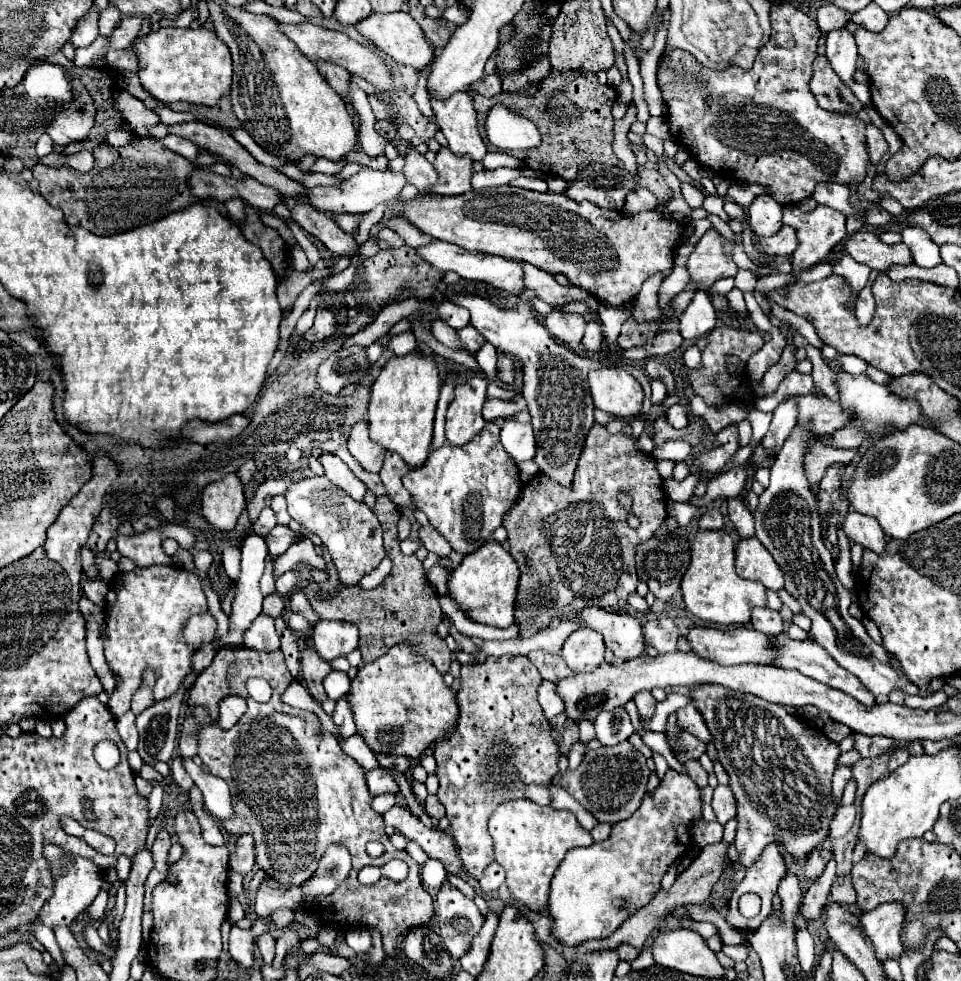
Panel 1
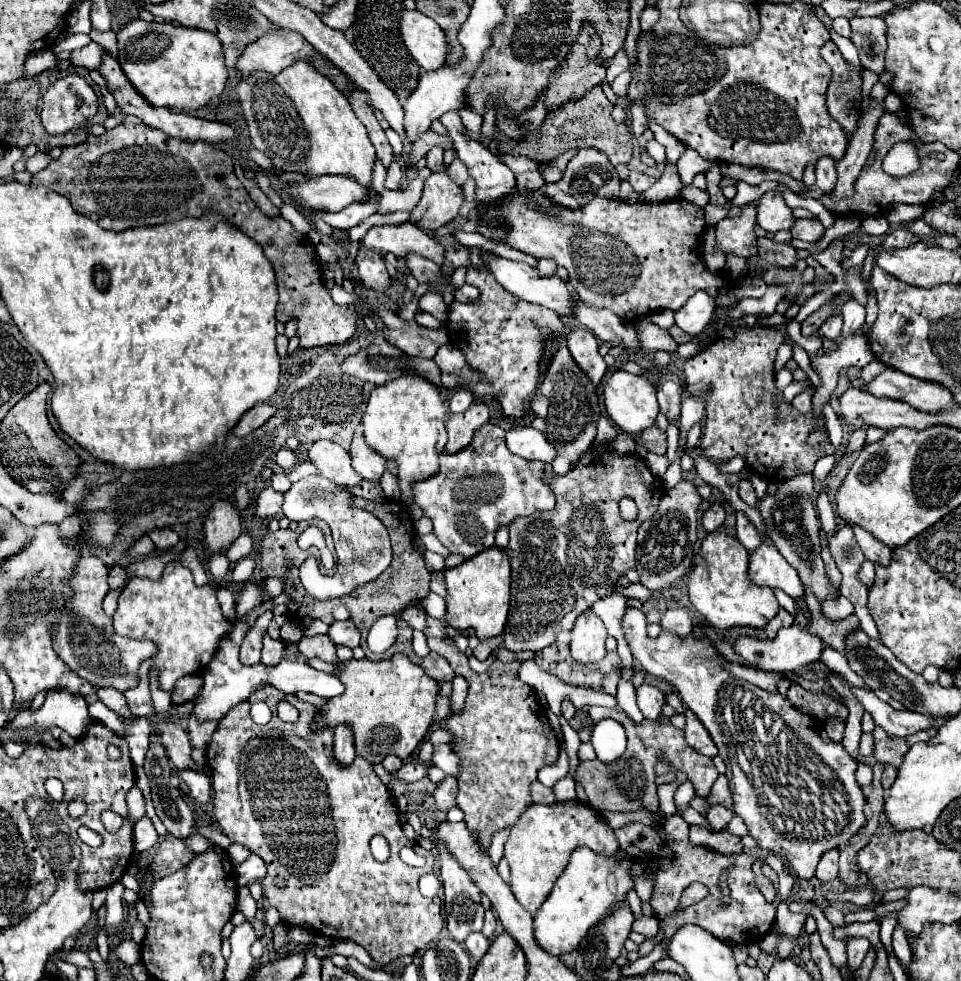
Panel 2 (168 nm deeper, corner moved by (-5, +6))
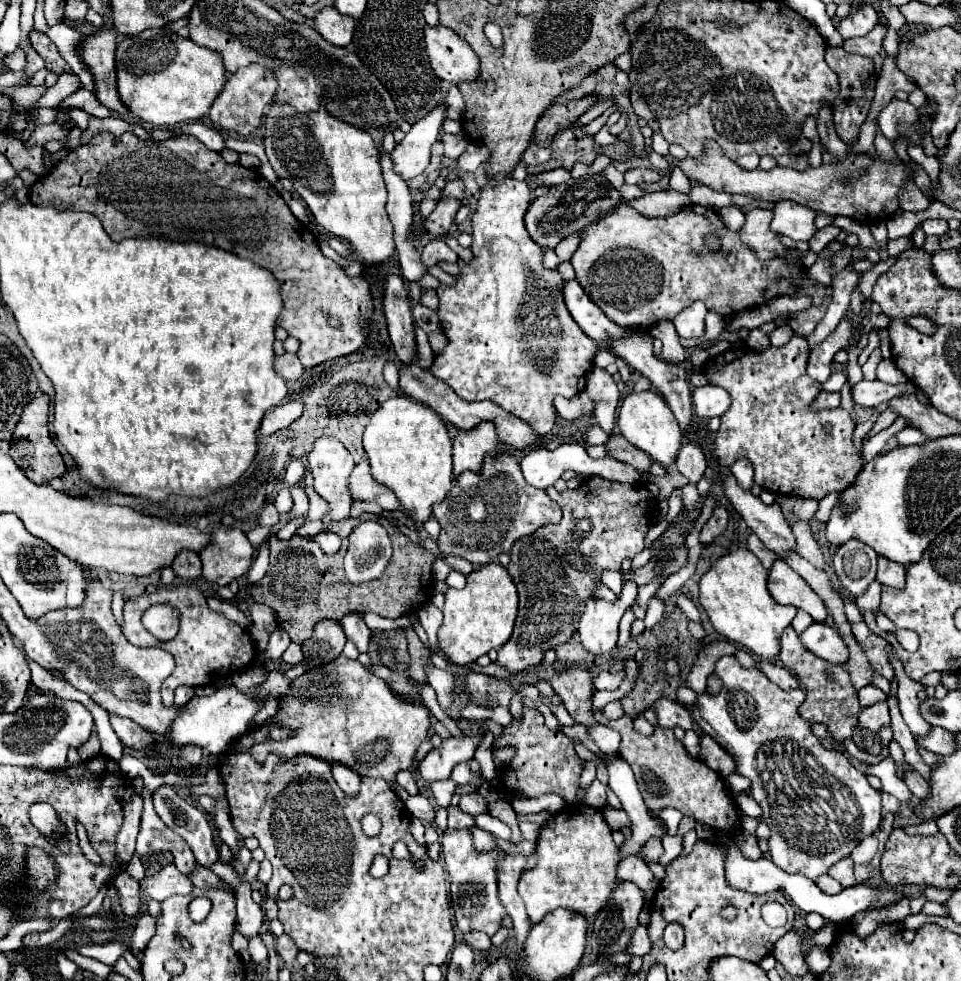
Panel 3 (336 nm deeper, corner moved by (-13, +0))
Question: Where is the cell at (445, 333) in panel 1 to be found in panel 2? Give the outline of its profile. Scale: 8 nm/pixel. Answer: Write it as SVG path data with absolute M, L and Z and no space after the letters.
M427 291L421 299L419 299L419 307L427 313L431 313L433 317L437 317L441 323L445 323L447 319L447 305L441 297L439 291Z

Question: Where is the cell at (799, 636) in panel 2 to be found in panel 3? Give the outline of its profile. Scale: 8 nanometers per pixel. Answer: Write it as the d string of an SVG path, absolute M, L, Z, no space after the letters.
M813 623L807 631L803 631L801 643L813 655L835 665L843 665L849 657L849 651L843 639L837 635L835 629L827 627L825 623Z

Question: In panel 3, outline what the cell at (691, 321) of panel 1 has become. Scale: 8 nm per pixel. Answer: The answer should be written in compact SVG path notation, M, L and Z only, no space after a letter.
M697 301L689 307L685 307L685 311L681 311L677 315L677 319L673 321L675 323L675 329L679 333L679 337L683 339L697 339L697 337L703 337L705 333L705 315L707 315L707 305Z

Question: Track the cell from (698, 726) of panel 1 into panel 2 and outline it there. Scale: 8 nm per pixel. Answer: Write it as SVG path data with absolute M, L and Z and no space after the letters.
M687 709L685 711L685 741L689 747L693 747L697 753L703 753L707 757L715 757L717 755L717 747L713 743L713 739L709 737L709 733L705 733L705 727L701 725L701 721L697 721L697 717L693 717L693 713Z

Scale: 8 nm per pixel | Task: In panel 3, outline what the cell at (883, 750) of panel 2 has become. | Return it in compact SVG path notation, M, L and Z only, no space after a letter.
M911 765L905 769L903 779L905 779L905 785L909 787L909 791L911 791L917 799L925 799L925 795L929 795L929 791L927 791L927 781L925 781L919 773L915 773L915 769L913 769Z

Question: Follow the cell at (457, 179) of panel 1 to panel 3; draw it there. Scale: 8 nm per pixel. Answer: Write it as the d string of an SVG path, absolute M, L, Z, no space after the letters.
M441 197L435 211L425 221L425 229L431 235L447 235L451 225L455 223L455 215L461 207L461 201L455 197Z

